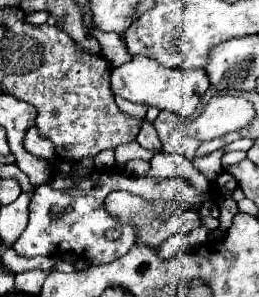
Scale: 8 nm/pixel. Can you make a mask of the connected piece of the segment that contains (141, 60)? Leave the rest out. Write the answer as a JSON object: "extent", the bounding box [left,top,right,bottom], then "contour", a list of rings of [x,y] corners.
{"extent":[111,56,209,120],"contour":[[[131,56],[129,62],[121,64],[119,68],[113,68],[111,72],[111,88],[113,94],[119,94],[131,102],[139,102],[145,106],[157,106],[159,110],[171,110],[181,120],[187,120],[193,116],[195,106],[201,98],[201,94],[207,90],[209,78],[205,78],[205,70],[169,70],[163,68],[157,60],[145,58],[145,56]]]}

